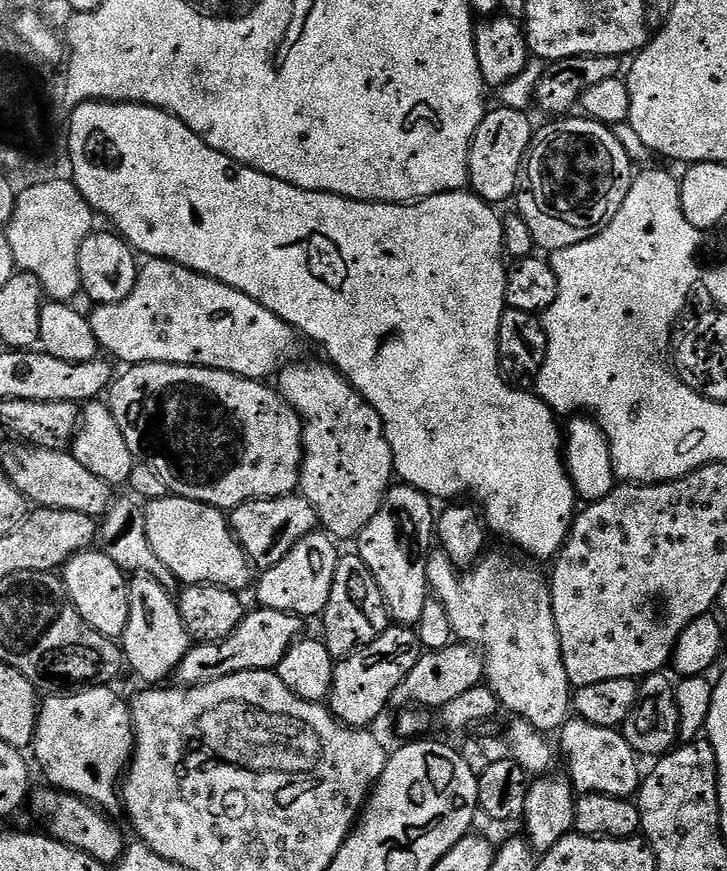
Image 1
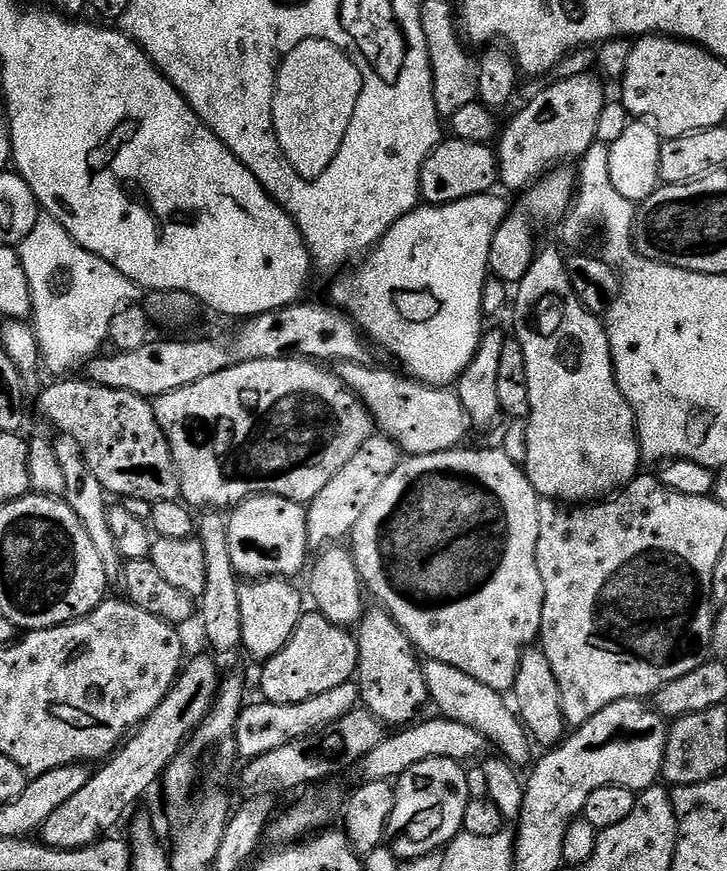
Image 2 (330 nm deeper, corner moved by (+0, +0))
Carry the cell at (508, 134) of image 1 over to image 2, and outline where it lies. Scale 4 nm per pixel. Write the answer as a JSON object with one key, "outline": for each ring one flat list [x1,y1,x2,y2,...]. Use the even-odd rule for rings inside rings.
{"outline":[[455,138,441,139,426,158,420,171,420,194,425,205,453,204,462,198,475,198,497,187,500,162,488,144,466,142]]}

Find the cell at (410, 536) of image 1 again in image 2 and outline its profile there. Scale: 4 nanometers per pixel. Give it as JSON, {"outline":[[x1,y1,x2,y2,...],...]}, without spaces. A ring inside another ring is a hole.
{"outline":[[379,606,369,607,360,617,355,637,358,646,358,696,363,707,384,726,413,723,421,715,419,712,424,704,429,703,429,698,422,660,412,645,412,639,404,633,402,626,398,626,398,622,394,622,392,615]]}

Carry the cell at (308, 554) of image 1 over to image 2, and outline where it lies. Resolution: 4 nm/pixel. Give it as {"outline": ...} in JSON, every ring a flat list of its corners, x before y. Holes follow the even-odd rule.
{"outline":[[271,494,252,496,231,509,228,541,230,562,234,562,237,576,252,580,263,580,265,576,296,578,292,576,303,573,310,560,308,509,290,498]]}

